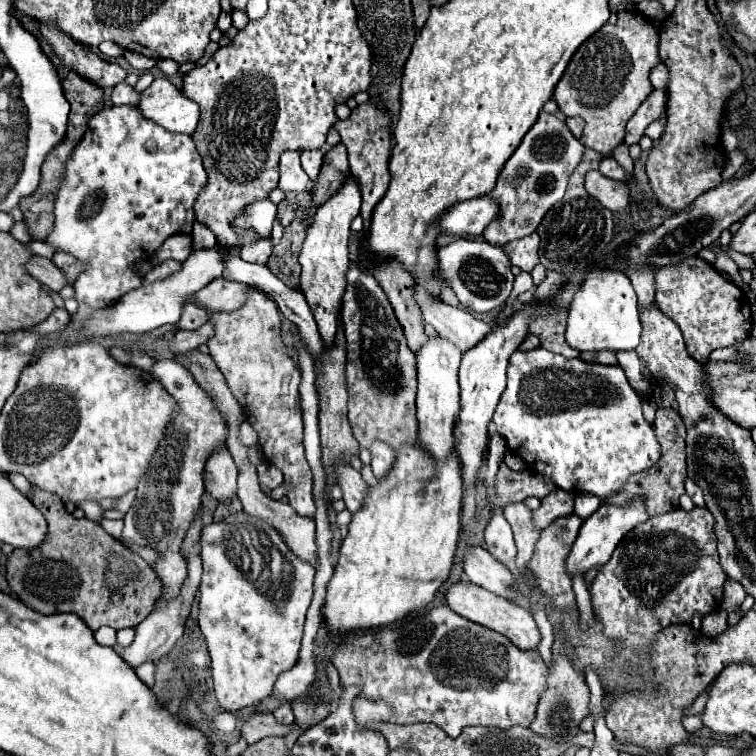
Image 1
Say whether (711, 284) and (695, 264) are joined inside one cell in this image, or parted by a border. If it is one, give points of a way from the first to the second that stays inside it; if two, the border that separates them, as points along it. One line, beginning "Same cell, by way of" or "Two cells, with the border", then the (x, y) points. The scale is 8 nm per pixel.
Same cell, by way of (716, 281)

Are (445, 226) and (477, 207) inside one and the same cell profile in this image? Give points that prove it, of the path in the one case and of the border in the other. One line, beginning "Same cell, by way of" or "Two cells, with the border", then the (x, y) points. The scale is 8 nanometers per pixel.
Same cell, by way of (461, 216)

